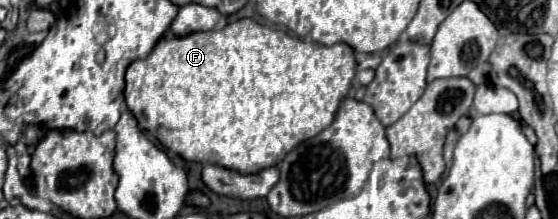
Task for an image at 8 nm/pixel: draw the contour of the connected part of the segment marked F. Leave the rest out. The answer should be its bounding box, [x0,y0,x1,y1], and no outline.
[124,18,356,174]

